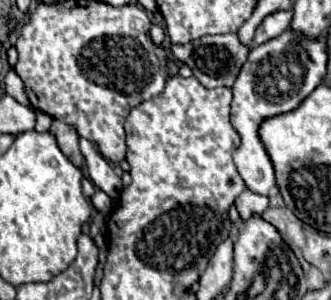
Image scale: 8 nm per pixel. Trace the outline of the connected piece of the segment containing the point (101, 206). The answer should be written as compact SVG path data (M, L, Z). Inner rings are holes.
M96 191L92 197L90 197L92 205L102 213L102 215L108 215L110 209L112 209L112 199L104 193L104 191Z

